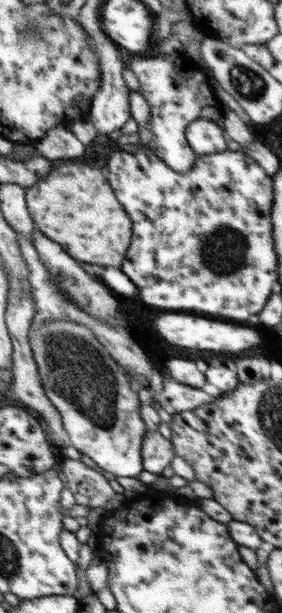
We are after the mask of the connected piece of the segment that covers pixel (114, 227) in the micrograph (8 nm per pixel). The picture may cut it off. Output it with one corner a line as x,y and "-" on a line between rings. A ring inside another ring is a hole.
60,163
47,176
28,187
26,206
36,229
61,244
71,258
121,268
132,240
132,222
115,198
107,178
97,168
87,164

